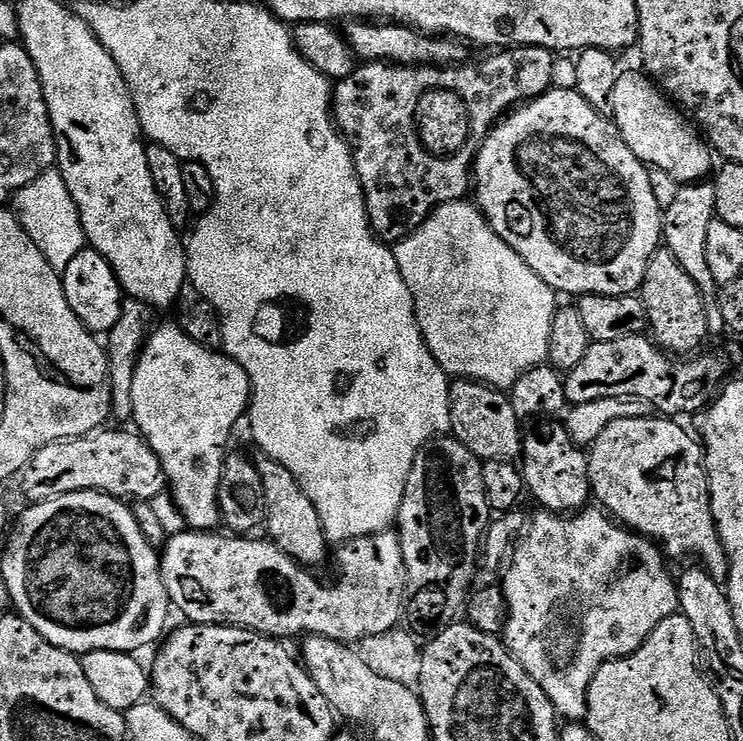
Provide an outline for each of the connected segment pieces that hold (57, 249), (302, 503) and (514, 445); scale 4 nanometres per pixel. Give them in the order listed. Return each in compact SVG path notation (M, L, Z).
M53 170L29 184L15 197L15 207L22 217L24 231L32 235L32 239L57 270L65 270L85 250L86 235L76 197L68 188L67 179L61 173L59 176L58 172Z
M271 458L257 459L256 468L262 474L268 498L267 535L273 544L279 545L284 552L290 554L297 562L305 566L316 566L328 556L330 541L324 533L322 518L314 506L314 502L304 492L303 486L294 478L294 474Z
M463 378L452 384L452 432L480 461L515 461L524 446L520 428L522 422L518 414L514 414L512 398L507 391Z

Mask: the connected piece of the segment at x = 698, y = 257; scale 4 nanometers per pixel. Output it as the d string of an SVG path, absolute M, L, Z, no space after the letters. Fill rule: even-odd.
M694 182L683 185L676 196L676 200L665 211L664 242L667 251L672 253L676 261L690 275L691 280L698 286L703 295L707 310L708 333L711 337L724 334L727 331L725 318L719 306L718 285L714 274L710 271L709 258L706 256L706 246L709 242L709 228L715 220L717 202L716 187L710 182Z

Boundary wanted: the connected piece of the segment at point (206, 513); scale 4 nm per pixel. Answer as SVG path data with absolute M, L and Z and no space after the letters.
M160 328L156 333L151 333L147 342L143 345L139 353L139 359L136 361L136 372L133 374L133 392L132 392L132 415L134 417L135 427L139 435L143 436L152 449L156 451L160 458L160 464L164 467L167 483L170 485L170 496L176 499L176 504L180 507L182 515L188 519L187 527L192 530L216 530L222 524L222 511L220 508L221 489L224 482L224 462L230 455L228 443L232 440L232 431L236 428L236 423L240 419L245 419L246 413L250 408L252 399L252 377L246 374L246 370L237 360L220 350L213 350L194 342L187 332L176 328Z

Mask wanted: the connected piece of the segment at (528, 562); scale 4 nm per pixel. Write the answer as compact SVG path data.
M585 507L572 515L553 514L550 511L541 511L541 516L531 518L530 525L523 533L522 539L517 543L512 561L507 565L508 573L504 576L502 587L504 597L508 602L508 623L502 629L503 639L512 655L516 656L520 665L530 674L540 686L550 702L555 706L557 713L565 721L580 722L588 714L588 691L603 664L609 664L611 660L621 660L624 656L633 656L652 636L657 626L671 616L677 615L680 608L680 590L677 581L670 573L664 572L664 564L660 560L648 560L648 547L650 541L648 537L641 536L638 532L633 532L617 522L609 513L599 507Z

